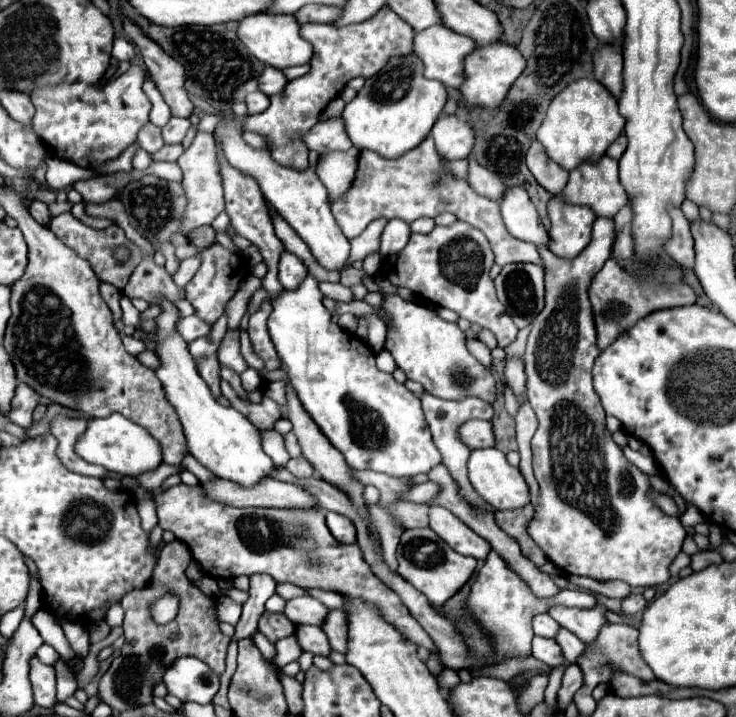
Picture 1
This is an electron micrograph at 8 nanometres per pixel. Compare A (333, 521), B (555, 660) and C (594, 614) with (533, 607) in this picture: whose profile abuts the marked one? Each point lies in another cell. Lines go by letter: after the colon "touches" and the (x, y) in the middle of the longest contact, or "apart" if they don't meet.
A: apart
B: touches (530, 644)
C: touches (571, 606)

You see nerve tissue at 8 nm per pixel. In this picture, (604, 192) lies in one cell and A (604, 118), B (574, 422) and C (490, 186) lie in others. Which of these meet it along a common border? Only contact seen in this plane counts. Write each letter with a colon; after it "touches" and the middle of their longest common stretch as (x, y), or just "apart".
A: touches (587, 161)
B: touches (604, 217)
C: apart

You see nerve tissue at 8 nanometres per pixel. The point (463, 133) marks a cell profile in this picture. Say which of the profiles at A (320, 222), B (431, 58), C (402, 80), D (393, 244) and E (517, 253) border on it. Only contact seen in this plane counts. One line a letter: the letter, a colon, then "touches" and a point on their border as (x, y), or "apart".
A: apart
B: apart
C: touches (433, 124)
D: apart
E: touches (437, 150)

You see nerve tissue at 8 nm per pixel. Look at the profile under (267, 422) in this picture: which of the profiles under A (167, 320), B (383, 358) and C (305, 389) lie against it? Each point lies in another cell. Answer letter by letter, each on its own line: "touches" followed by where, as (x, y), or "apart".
A: touches (245, 417)
B: apart
C: apart

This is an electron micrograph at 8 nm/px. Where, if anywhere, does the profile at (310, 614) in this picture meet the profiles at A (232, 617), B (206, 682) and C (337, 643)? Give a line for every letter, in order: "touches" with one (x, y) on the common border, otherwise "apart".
A: apart
B: apart
C: touches (324, 618)

